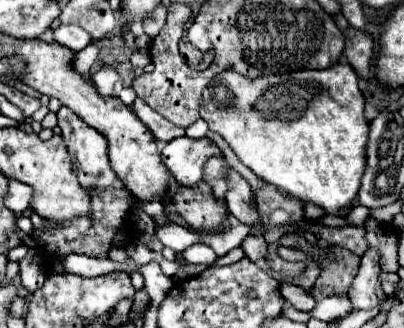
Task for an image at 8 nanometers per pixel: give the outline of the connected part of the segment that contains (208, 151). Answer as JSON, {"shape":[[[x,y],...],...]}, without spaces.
{"shape":[[[184,135],[172,139],[162,149],[162,163],[180,185],[194,185],[202,181],[204,163],[214,155],[222,155],[222,151],[208,137],[192,139]]]}

